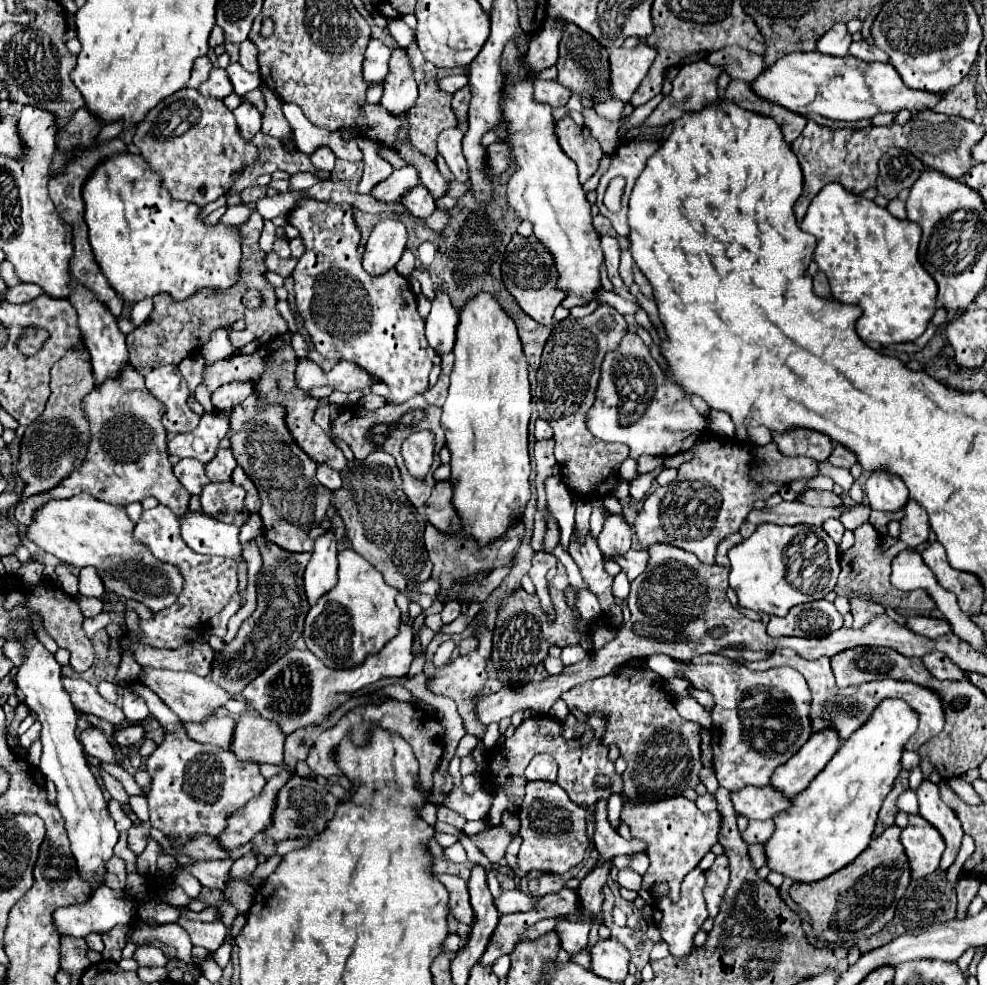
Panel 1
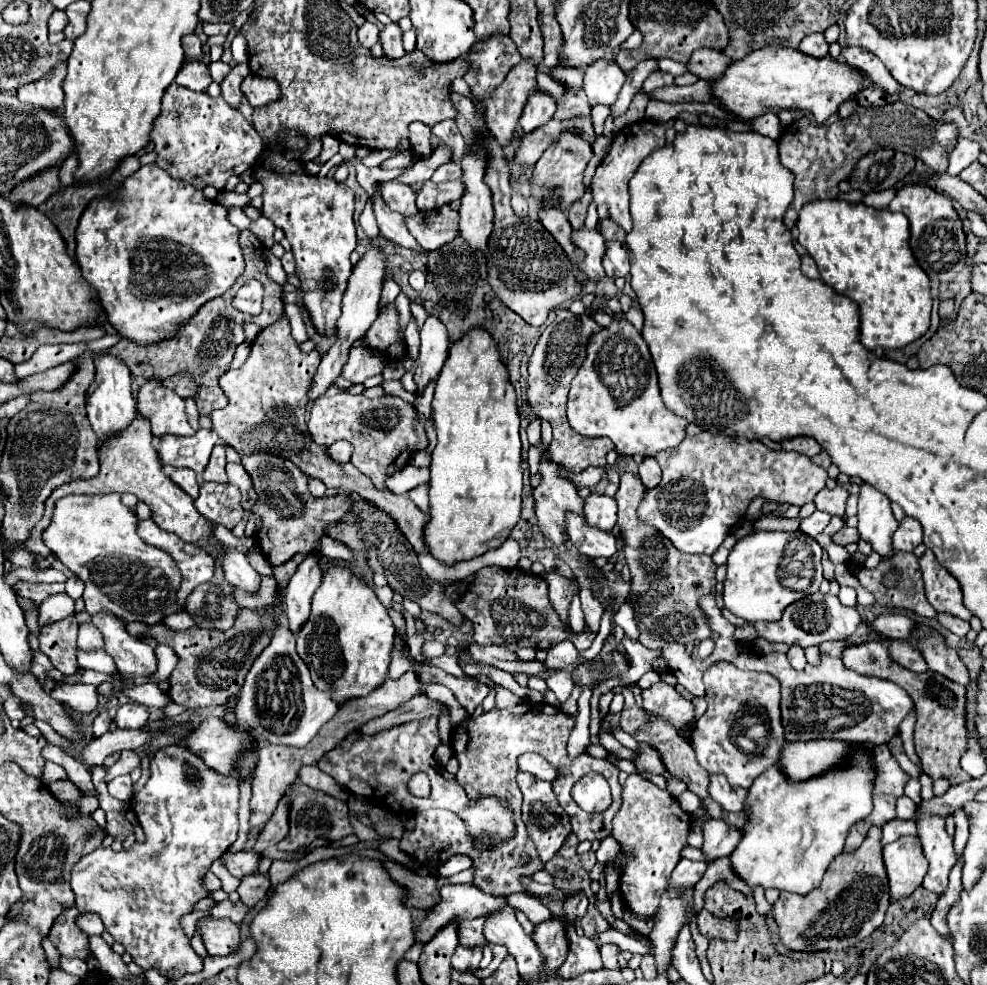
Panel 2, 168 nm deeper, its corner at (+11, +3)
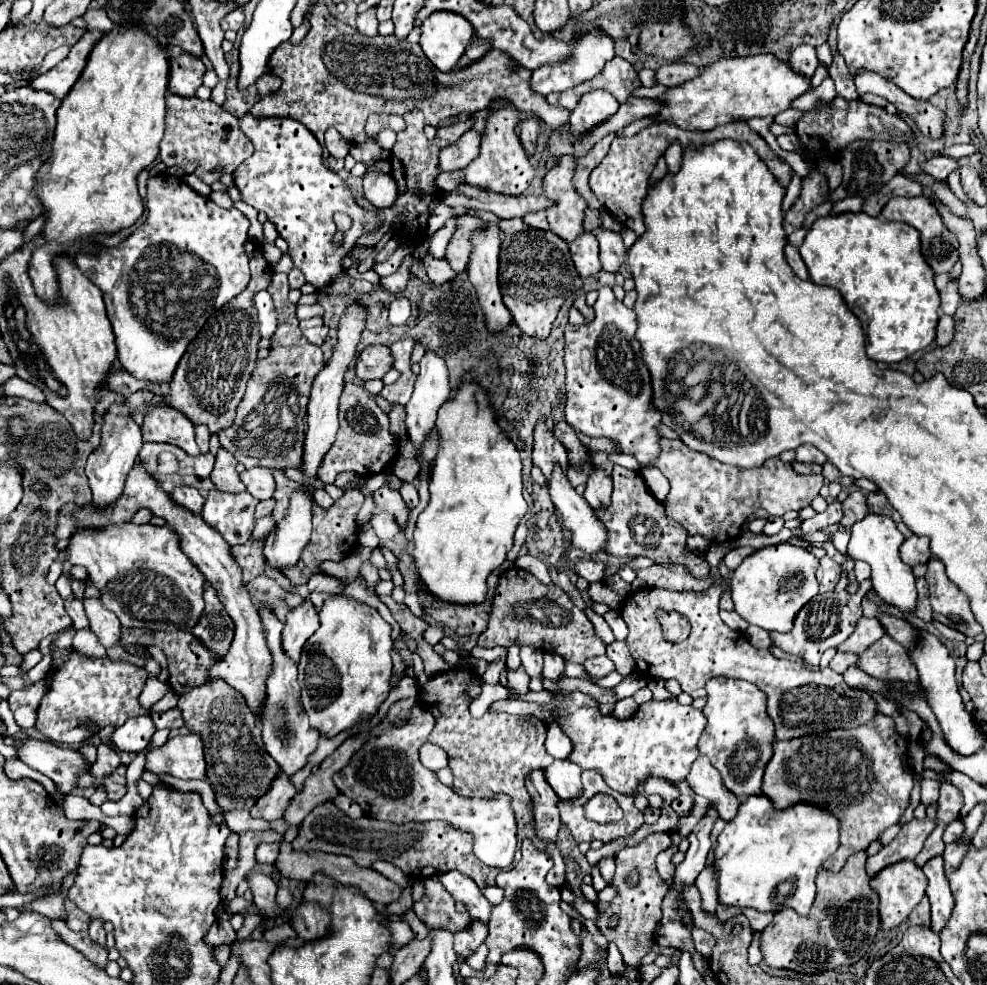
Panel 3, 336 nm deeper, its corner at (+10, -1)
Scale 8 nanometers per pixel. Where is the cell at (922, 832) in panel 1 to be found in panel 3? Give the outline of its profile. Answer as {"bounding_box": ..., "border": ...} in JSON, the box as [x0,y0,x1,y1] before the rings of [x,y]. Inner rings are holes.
{"bounding_box":[872,860,928,928],"border":[[[900,860],[882,868],[872,886],[880,894],[880,920],[882,928],[894,928],[908,918],[912,908],[924,898],[928,880],[918,864],[912,860]]]}

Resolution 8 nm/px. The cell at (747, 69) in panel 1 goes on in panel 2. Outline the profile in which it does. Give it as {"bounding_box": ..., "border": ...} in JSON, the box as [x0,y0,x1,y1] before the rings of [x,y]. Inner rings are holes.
{"bounding_box":[687,48,731,80],"border":[[[703,48],[693,52],[693,56],[687,62],[687,70],[701,80],[709,80],[709,78],[719,78],[729,64],[731,58],[727,58],[723,52],[719,54],[719,50]]]}

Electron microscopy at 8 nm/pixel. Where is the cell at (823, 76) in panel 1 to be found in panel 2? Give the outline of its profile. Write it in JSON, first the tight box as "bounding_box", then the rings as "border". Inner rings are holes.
{"bounding_box":[711,46,865,124],"border":[[[763,46],[747,54],[747,58],[731,62],[731,68],[727,68],[723,76],[715,78],[711,88],[719,106],[727,108],[743,122],[767,112],[779,114],[781,110],[807,110],[819,124],[823,124],[831,114],[837,112],[841,102],[861,92],[863,80],[865,76],[859,70],[839,64],[829,56],[811,58],[795,48]]]}

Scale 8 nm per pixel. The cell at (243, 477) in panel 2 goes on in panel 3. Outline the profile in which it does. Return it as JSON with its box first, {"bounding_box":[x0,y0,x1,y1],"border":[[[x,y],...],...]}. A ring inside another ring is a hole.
{"bounding_box":[240,468,274,500],"border":[[[252,468],[252,470],[244,470],[240,474],[248,494],[252,494],[256,500],[268,500],[274,494],[274,478],[272,478],[272,470],[264,470],[264,468]]]}

